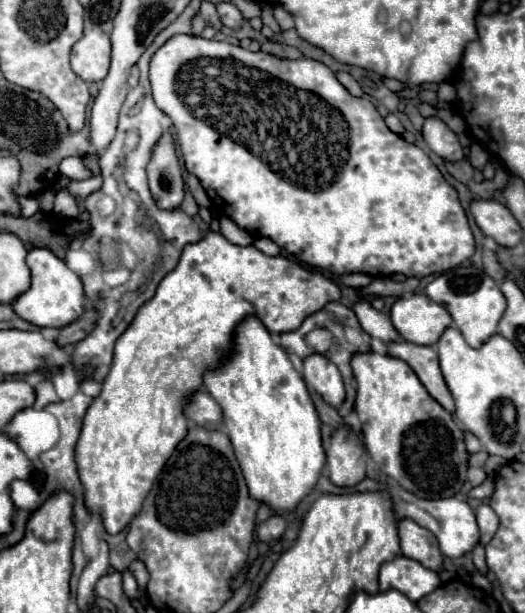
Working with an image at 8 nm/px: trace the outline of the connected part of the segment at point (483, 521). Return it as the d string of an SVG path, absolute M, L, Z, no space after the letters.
M481 503L475 511L477 515L477 525L479 525L479 531L481 531L481 543L487 545L491 541L491 537L495 535L497 531L497 525L499 525L499 519L495 515L495 511L487 505L487 503Z

